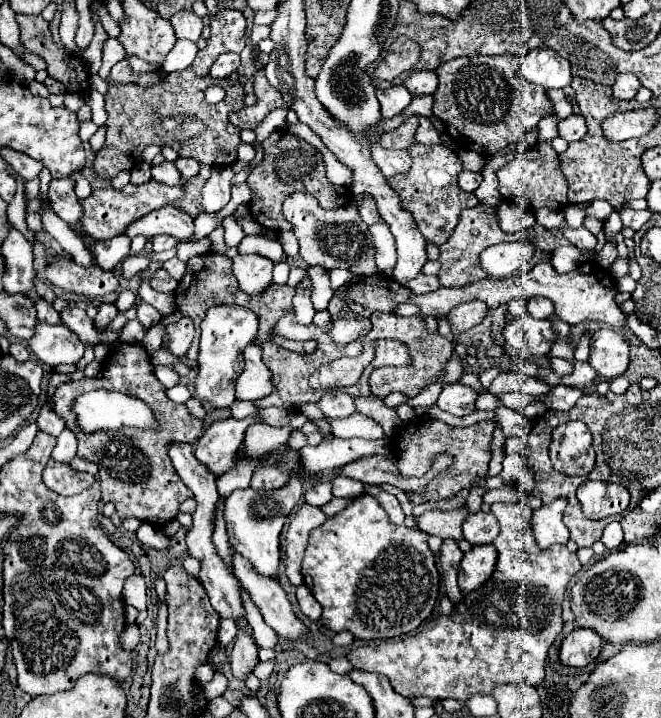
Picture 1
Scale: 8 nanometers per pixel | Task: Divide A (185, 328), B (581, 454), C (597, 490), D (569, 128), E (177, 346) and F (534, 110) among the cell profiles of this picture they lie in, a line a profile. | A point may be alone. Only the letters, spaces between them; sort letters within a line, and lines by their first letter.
A E
B
C
D
F

